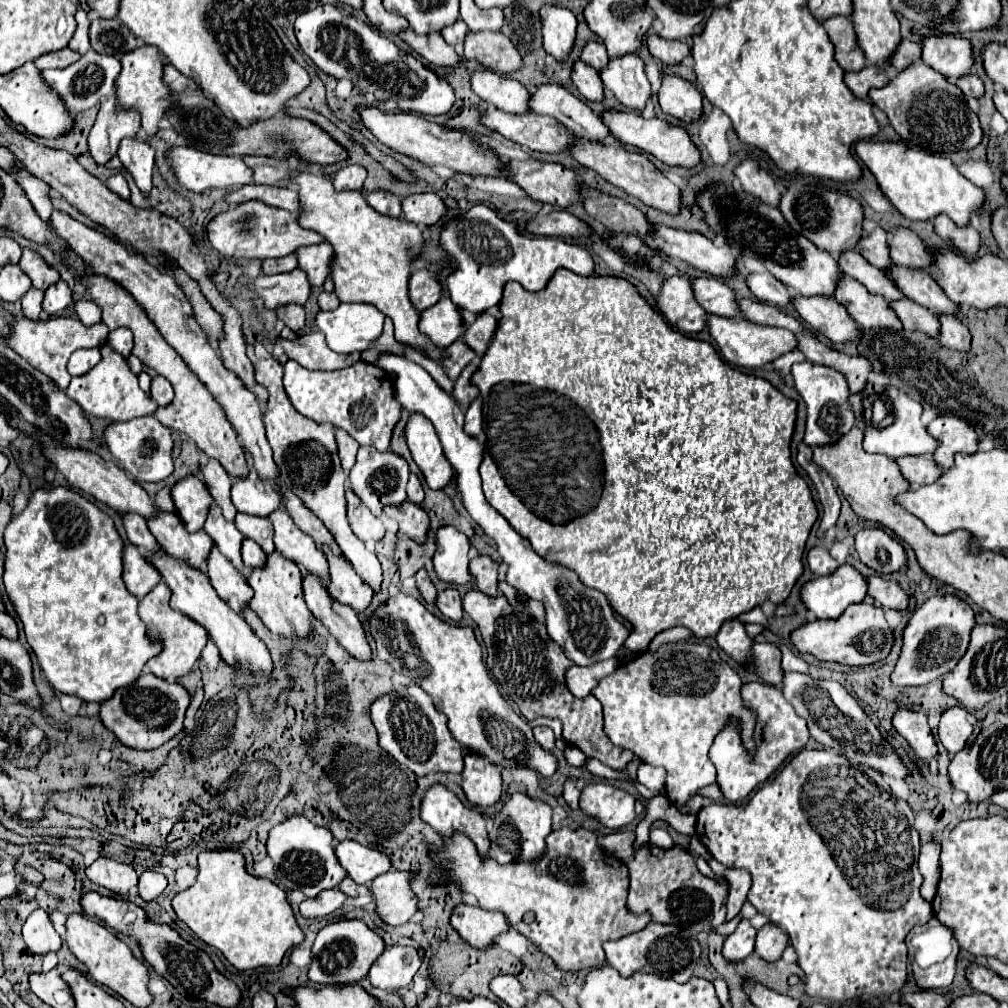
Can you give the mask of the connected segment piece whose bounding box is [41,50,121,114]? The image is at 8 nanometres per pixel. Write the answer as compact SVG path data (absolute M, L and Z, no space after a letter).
M89 50L77 62L73 62L69 68L43 70L41 78L45 80L45 84L49 88L53 88L57 94L61 94L65 108L69 108L69 112L77 114L77 112L83 112L83 110L89 110L91 106L95 106L103 96L113 94L113 82L119 72L121 72L121 64L115 56L101 56L99 52Z

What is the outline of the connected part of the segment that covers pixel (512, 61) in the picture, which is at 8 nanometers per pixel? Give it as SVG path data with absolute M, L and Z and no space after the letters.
M469 32L465 38L465 58L497 74L511 74L523 66L515 44L501 32Z

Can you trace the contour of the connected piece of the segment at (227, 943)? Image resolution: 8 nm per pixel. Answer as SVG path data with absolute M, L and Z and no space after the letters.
M239 850L201 852L197 882L173 898L173 910L203 942L219 948L237 970L279 966L285 952L305 940L285 892L269 878L249 874Z

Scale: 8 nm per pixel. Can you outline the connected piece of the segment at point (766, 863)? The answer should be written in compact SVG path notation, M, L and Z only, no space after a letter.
M801 750L797 752L791 762L767 784L763 784L747 802L743 804L723 804L715 802L699 810L697 814L697 838L703 840L705 848L709 848L711 856L721 862L723 866L741 868L747 870L753 878L751 890L747 900L773 924L781 926L787 934L791 944L797 950L797 962L801 970L807 974L807 994L831 1004L843 1004L847 1000L869 1000L869 998L889 998L895 992L901 992L901 988L907 982L907 946L905 936L909 930L917 924L927 924L933 918L933 908L927 900L921 898L919 886L921 886L921 874L917 870L917 856L919 856L919 834L913 828L913 810L905 800L895 796L887 782L873 770L865 772L855 766L851 766L845 756L831 754L827 750Z

